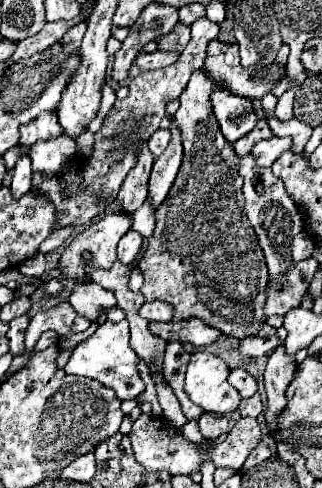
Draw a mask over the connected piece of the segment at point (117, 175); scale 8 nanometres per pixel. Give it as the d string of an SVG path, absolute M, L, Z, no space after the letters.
M198 18L190 28L192 28L192 40L186 46L186 50L180 54L176 64L160 70L140 72L136 78L132 78L132 82L128 84L128 90L130 90L128 96L122 102L118 100L114 104L114 108L104 118L102 128L94 134L94 150L90 158L84 158L80 164L82 182L70 196L64 196L64 186L58 174L46 176L46 174L34 172L32 176L34 192L40 196L46 196L56 206L56 230L66 226L74 226L74 228L86 226L114 204L120 192L122 180L128 176L128 170L136 164L140 146L158 130L160 120L166 116L166 110L164 110L166 100L178 98L184 92L192 72L204 68L208 42L216 40L220 32L218 24L210 22L208 18Z

